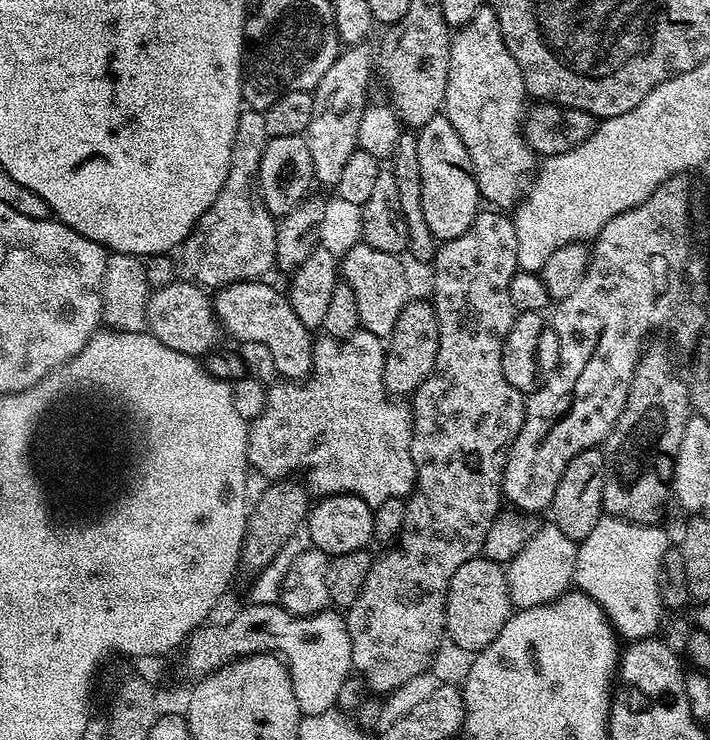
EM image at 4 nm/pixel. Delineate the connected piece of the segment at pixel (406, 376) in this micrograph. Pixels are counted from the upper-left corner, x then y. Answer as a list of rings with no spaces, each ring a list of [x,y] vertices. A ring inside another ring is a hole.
[[[409,299],[408,305],[398,314],[394,330],[386,337],[384,349],[384,385],[389,394],[396,398],[408,398],[434,370],[438,358],[438,326],[436,309],[427,299]]]

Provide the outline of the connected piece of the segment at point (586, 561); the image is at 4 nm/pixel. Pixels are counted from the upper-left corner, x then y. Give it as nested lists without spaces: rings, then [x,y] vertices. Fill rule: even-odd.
[[[606,514],[577,545],[573,583],[600,604],[623,639],[626,637],[630,642],[651,639],[666,610],[661,602],[658,578],[662,558],[669,550],[668,536],[659,525],[636,524]]]

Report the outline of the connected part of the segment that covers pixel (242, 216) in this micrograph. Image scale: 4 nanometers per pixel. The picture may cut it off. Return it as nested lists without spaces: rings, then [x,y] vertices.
[[[244,110],[241,111],[238,118],[238,130],[234,130],[234,142],[230,150],[230,170],[226,174],[226,182],[222,182],[222,190],[218,190],[218,198],[214,198],[214,202],[210,206],[210,210],[206,210],[206,214],[202,214],[202,218],[198,218],[196,225],[192,227],[192,233],[185,238],[182,245],[182,253],[184,252],[184,264],[188,267],[187,274],[195,283],[203,286],[208,290],[219,290],[225,288],[228,284],[237,284],[238,282],[246,282],[247,280],[258,280],[267,277],[268,271],[273,271],[276,263],[276,226],[277,217],[270,214],[270,210],[266,210],[266,206],[260,197],[260,185],[256,182],[258,174],[258,166],[262,162],[262,150],[264,145],[268,143],[270,137],[266,134],[266,118],[263,111],[260,110]]]

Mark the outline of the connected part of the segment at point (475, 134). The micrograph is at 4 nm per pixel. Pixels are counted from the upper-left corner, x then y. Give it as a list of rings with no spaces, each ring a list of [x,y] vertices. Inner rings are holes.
[[[490,6],[474,10],[474,18],[455,29],[448,49],[450,62],[442,114],[458,130],[458,138],[462,138],[466,154],[470,154],[481,197],[497,209],[511,209],[525,195],[526,185],[538,167],[538,157],[522,131],[526,115],[522,70],[514,62]]]

